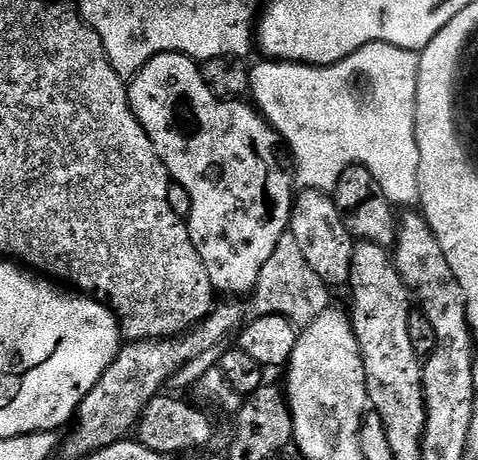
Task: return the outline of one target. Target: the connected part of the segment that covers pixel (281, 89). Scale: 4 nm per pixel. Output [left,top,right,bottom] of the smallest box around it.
[250,43,420,205]

